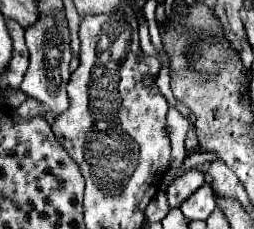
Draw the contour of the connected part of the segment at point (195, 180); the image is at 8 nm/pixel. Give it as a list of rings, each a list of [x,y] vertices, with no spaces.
[[[189,169],[187,173],[183,173],[181,177],[177,177],[171,187],[167,189],[167,199],[169,199],[169,207],[179,207],[187,197],[191,197],[201,185],[205,183],[205,175],[197,169]]]

